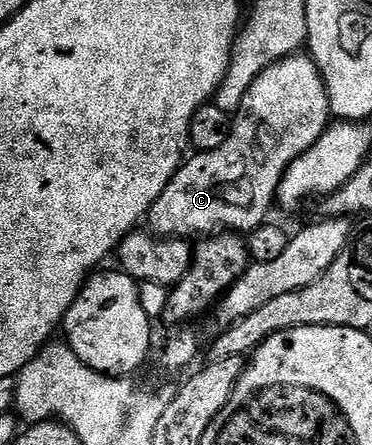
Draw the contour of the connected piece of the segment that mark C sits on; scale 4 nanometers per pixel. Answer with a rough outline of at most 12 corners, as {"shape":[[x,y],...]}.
{"shape":[[307,53],[253,81],[221,149],[145,216],[188,241],[268,222],[332,119]]}

